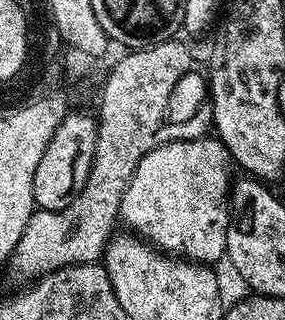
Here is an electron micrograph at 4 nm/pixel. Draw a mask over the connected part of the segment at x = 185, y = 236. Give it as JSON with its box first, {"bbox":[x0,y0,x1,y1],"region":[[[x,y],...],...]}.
{"bbox":[120,134,230,265],"region":[[[209,134],[199,140],[176,140],[159,146],[145,155],[139,166],[135,166],[135,174],[121,196],[120,219],[129,227],[126,229],[132,230],[160,251],[199,264],[212,265],[213,260],[225,256],[227,246],[230,164],[229,151],[220,140]]]}

